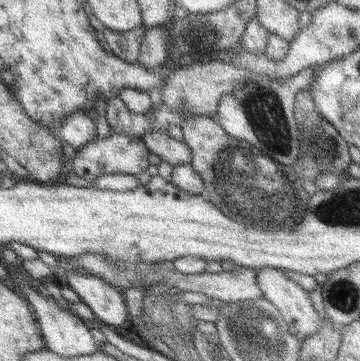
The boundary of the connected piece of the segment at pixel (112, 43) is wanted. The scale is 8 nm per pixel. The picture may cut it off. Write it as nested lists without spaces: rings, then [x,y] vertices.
[[[143,24],[136,27],[136,29],[130,29],[130,31],[122,33],[116,33],[116,31],[104,28],[102,30],[102,39],[106,43],[106,51],[114,57],[119,57],[122,61],[128,62],[128,64],[136,63],[139,45],[146,29]]]

